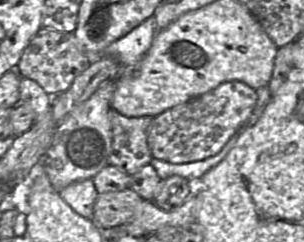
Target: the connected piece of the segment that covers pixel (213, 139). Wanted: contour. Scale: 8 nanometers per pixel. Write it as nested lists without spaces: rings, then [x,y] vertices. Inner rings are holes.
[[[233,80],[162,112],[153,118],[148,130],[151,155],[171,163],[195,162],[214,156],[248,122],[256,100],[255,89]]]

